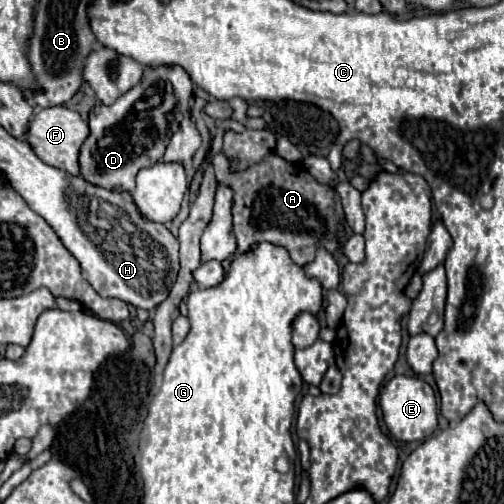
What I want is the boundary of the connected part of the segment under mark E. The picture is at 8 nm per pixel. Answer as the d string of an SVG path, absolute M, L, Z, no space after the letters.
M396 375L392 381L388 381L380 395L380 409L388 431L394 439L400 441L424 441L438 427L438 405L434 391L426 381L418 377Z

